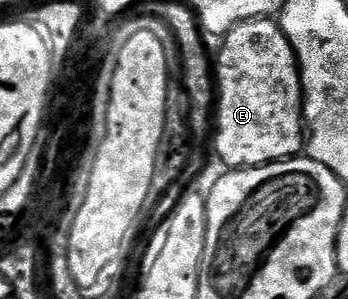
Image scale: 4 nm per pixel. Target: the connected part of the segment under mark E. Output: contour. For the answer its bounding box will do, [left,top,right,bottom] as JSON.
[213,18,304,168]

